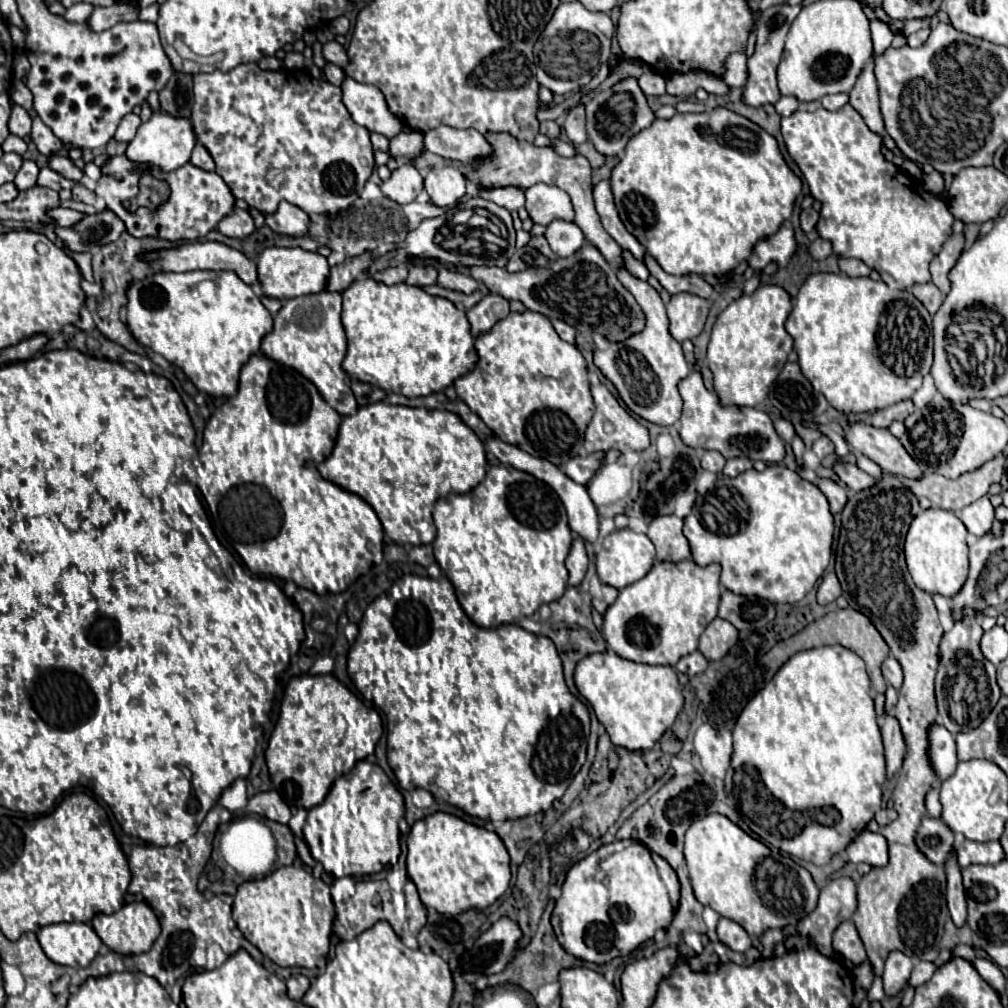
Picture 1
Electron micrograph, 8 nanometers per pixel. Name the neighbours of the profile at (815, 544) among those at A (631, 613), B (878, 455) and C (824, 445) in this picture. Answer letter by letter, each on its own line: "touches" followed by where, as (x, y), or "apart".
A: touches (710, 564)
B: apart
C: apart

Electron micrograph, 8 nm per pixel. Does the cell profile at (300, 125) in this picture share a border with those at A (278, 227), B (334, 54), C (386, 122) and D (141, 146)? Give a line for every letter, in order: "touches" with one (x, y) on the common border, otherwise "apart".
A: touches (291, 204)
B: apart
C: touches (350, 114)
D: touches (193, 130)

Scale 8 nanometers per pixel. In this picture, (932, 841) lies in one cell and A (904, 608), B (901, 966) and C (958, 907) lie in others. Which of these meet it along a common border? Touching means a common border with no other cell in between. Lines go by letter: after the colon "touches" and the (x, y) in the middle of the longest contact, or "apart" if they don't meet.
A: touches (919, 849)
B: apart
C: touches (948, 856)

